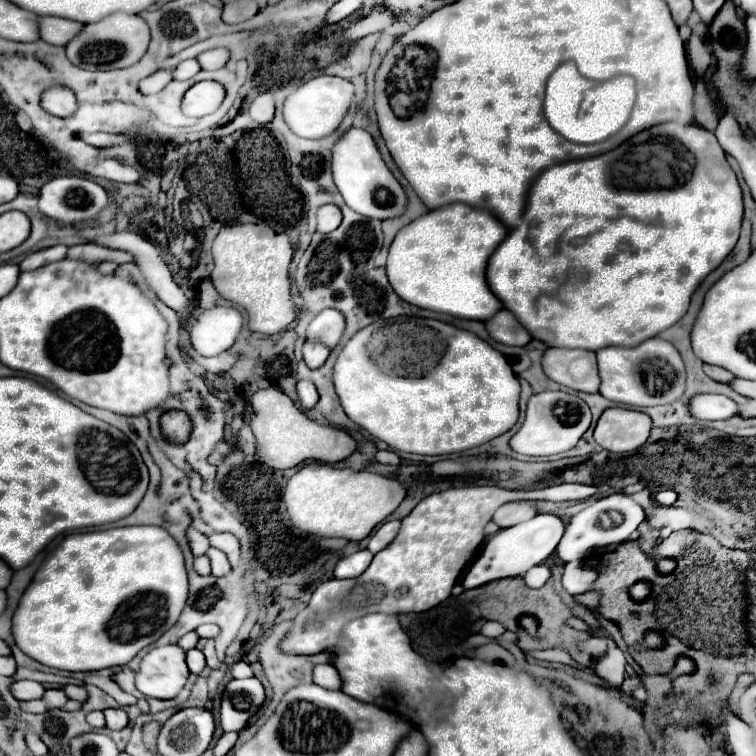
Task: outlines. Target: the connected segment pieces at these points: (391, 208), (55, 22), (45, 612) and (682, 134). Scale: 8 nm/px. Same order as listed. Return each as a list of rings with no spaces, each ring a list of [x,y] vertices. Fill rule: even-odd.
[[[351,127],[347,133],[343,133],[343,137],[337,139],[337,143],[333,145],[333,157],[331,157],[331,171],[333,171],[333,181],[339,189],[339,193],[343,195],[345,203],[365,215],[365,217],[371,217],[371,219],[389,219],[389,217],[399,217],[405,207],[407,207],[407,195],[403,191],[403,187],[399,185],[399,181],[393,177],[393,173],[387,169],[385,161],[381,159],[381,153],[379,149],[375,147],[371,135],[365,131],[365,129],[357,129],[357,127]],[[377,189],[387,189],[393,197],[393,203],[389,205],[379,205],[375,203],[373,199],[373,193]]]
[[[39,17],[39,37],[49,45],[67,45],[71,39],[57,37],[75,37],[81,29],[81,23],[61,19],[61,17]]]
[[[119,527],[119,529],[107,529],[107,531],[91,531],[91,533],[71,533],[67,535],[49,555],[47,559],[41,563],[41,567],[37,569],[37,573],[33,575],[29,587],[25,589],[25,593],[19,599],[19,605],[13,613],[13,639],[17,643],[17,647],[29,655],[31,659],[53,667],[53,669],[63,669],[63,671],[97,671],[97,669],[105,669],[105,667],[115,667],[115,665],[127,665],[143,647],[151,645],[153,641],[157,641],[171,625],[175,625],[175,621],[179,619],[183,605],[187,601],[187,589],[189,589],[189,581],[187,581],[187,571],[185,571],[185,561],[183,561],[183,553],[177,545],[177,541],[161,527]]]
[[[659,123],[659,125],[653,125],[653,127],[633,135],[633,141],[627,141],[613,151],[607,151],[603,155],[589,157],[589,159],[559,163],[559,165],[553,165],[551,169],[545,169],[529,189],[527,205],[525,205],[519,229],[511,229],[509,235],[503,239],[503,243],[491,255],[489,265],[487,265],[487,283],[489,283],[491,291],[499,297],[499,301],[531,333],[531,337],[543,341],[547,347],[571,347],[571,349],[577,347],[577,349],[587,349],[587,351],[599,351],[599,349],[611,347],[611,345],[635,347],[635,345],[643,343],[645,339],[651,339],[651,337],[659,335],[661,331],[669,329],[687,313],[693,291],[733,251],[733,247],[739,239],[741,217],[743,217],[741,187],[739,187],[737,175],[729,167],[725,153],[721,149],[721,145],[717,143],[715,135],[699,125]],[[543,229],[551,229],[551,233],[555,233],[555,245],[547,245],[547,241],[543,241],[543,237],[539,237],[539,233],[543,233]],[[533,259],[537,259],[541,263],[537,267],[533,267]]]

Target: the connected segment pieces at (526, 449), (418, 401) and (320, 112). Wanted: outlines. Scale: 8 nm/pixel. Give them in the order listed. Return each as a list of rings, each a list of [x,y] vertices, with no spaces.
[[[543,391],[531,395],[527,403],[527,415],[521,429],[511,437],[509,447],[521,455],[557,455],[577,445],[581,435],[591,425],[591,411],[583,399],[565,391]]]
[[[427,319],[427,321],[431,323],[431,329],[437,329],[437,331],[431,331],[435,333],[433,337],[425,339],[429,347],[427,355],[439,355],[441,361],[433,371],[429,371],[427,375],[419,379],[385,375],[369,359],[367,343],[373,335],[373,327],[365,327],[349,339],[349,343],[343,347],[333,367],[335,391],[339,395],[345,415],[353,423],[369,431],[375,439],[387,443],[393,451],[405,451],[405,453],[417,453],[417,455],[449,455],[449,453],[467,451],[509,431],[519,417],[521,387],[507,359],[499,351],[495,351],[489,343],[479,339],[475,333],[457,329],[453,325],[445,325],[435,319]]]
[[[321,75],[303,83],[297,91],[293,91],[283,103],[283,119],[289,129],[305,139],[319,139],[333,133],[343,121],[353,99],[353,85],[347,79]]]

